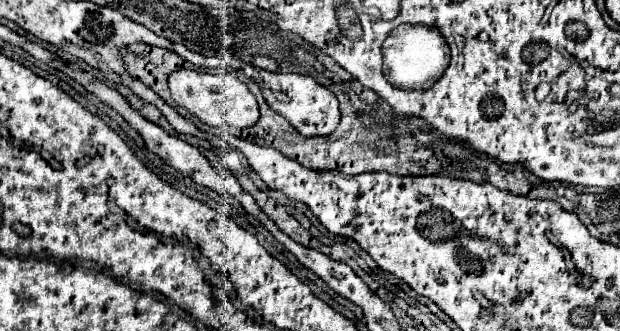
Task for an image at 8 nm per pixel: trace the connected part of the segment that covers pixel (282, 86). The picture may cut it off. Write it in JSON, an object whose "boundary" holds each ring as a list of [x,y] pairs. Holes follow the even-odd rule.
{"boundary":[[[243,63],[243,66],[237,70],[239,69],[254,82],[258,82],[258,86],[262,86],[262,94],[264,94],[266,102],[272,108],[276,108],[276,112],[284,114],[286,120],[290,120],[294,124],[294,128],[303,136],[329,136],[337,128],[340,122],[340,110],[338,110],[336,96],[328,88],[316,84],[310,76],[266,72],[266,70],[260,70],[247,63]],[[305,131],[309,131],[309,133],[305,133]]]}

